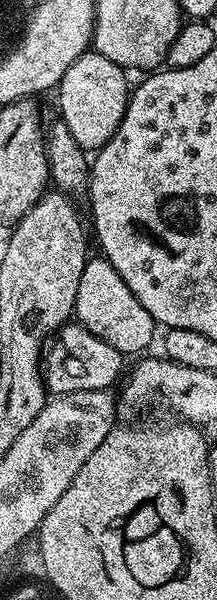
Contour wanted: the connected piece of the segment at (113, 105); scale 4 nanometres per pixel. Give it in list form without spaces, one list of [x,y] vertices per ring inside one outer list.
[[[88,49],[72,65],[68,65],[68,73],[57,85],[57,114],[68,125],[68,133],[76,140],[76,145],[87,153],[96,153],[116,133],[120,121],[130,104],[131,84],[126,84],[127,72],[100,52]]]

